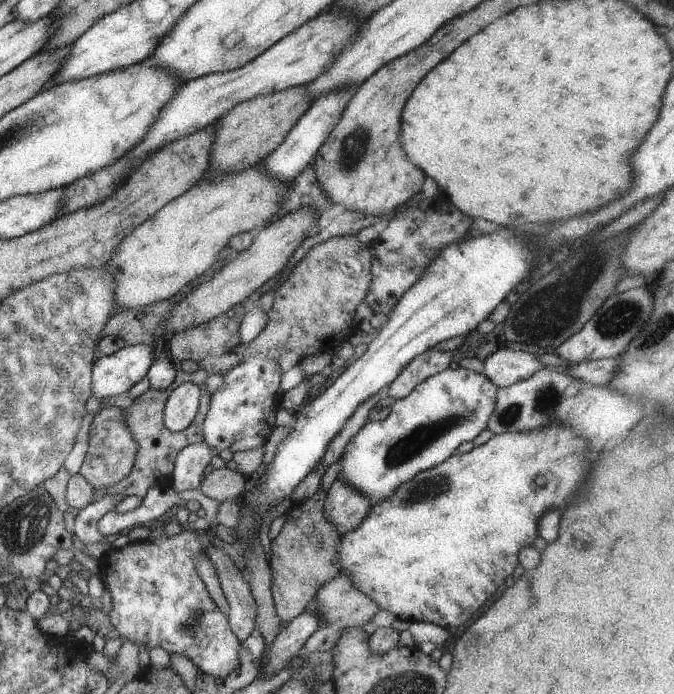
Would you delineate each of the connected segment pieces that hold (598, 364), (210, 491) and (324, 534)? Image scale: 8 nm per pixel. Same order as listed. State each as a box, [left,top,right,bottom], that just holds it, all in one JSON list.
[[566,357,620,386],[200,469,246,501],[269,489,341,622]]

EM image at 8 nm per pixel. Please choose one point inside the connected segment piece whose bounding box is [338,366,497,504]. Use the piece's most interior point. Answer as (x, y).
(422, 430)

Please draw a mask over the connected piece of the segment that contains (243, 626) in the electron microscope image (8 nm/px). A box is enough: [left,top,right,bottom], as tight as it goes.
[205,540,257,642]

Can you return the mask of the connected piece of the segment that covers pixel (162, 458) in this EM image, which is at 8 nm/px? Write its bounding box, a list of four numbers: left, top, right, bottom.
[94,369,211,501]

